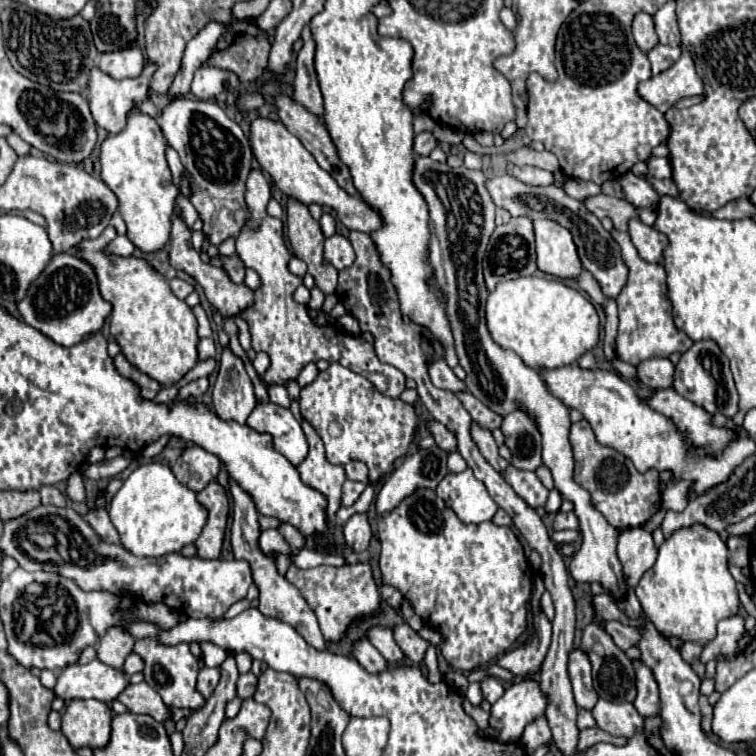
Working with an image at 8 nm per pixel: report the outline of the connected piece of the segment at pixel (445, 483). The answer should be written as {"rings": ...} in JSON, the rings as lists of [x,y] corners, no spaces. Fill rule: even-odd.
{"rings":[[[472,470],[448,474],[436,488],[436,494],[456,512],[462,522],[486,522],[498,510],[498,504],[488,494],[486,486],[474,478]]]}

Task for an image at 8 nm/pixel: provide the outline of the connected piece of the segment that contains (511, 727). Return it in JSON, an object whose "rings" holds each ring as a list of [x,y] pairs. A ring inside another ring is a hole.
{"rings":[[[518,678],[492,706],[490,722],[500,728],[502,742],[518,742],[524,728],[538,716],[544,716],[546,706],[548,694],[540,684],[532,678]]]}

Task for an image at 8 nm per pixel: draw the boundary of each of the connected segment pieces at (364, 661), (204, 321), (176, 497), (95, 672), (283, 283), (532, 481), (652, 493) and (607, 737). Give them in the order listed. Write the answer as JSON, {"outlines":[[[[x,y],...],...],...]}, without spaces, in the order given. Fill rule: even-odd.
{"outlines":[[[[360,638],[352,644],[352,654],[368,672],[380,672],[384,666],[388,666],[384,656],[366,638]]],[[[200,304],[194,306],[194,316],[196,316],[196,320],[198,320],[198,336],[200,336],[200,338],[210,338],[210,336],[212,336],[210,320],[208,320],[208,316],[206,316],[206,312],[204,312],[204,308],[202,308]]],[[[158,462],[144,464],[126,478],[110,502],[108,514],[120,534],[122,546],[134,556],[164,556],[180,552],[200,536],[206,524],[206,510],[196,500],[196,492],[180,484],[168,466]]],[[[92,660],[84,666],[66,666],[58,676],[54,694],[64,702],[74,698],[96,698],[110,704],[128,684],[130,682],[122,670]]],[[[252,170],[252,174],[248,176],[248,190],[246,190],[246,202],[248,208],[252,210],[252,220],[244,226],[242,234],[236,238],[236,254],[244,262],[244,266],[254,268],[260,276],[260,288],[254,290],[254,304],[242,310],[240,318],[246,320],[250,328],[252,348],[256,352],[266,352],[270,356],[270,368],[260,376],[262,384],[286,386],[288,382],[298,378],[300,370],[306,364],[326,360],[326,362],[340,362],[342,366],[348,366],[350,370],[368,378],[382,394],[388,394],[390,398],[398,398],[406,390],[404,386],[406,376],[398,368],[380,362],[370,342],[366,342],[360,336],[344,334],[336,326],[316,324],[310,318],[306,304],[294,302],[292,294],[298,288],[298,276],[290,274],[286,268],[290,260],[290,252],[282,238],[284,224],[282,220],[266,214],[268,200],[270,200],[270,184],[266,182],[260,170]]],[[[512,464],[502,470],[502,478],[516,490],[516,494],[520,494],[520,498],[524,498],[532,508],[540,508],[546,504],[548,498],[548,488],[538,480],[536,472],[530,470],[518,470]]],[[[586,420],[572,424],[570,444],[574,452],[574,480],[590,492],[592,506],[606,518],[606,522],[618,530],[638,528],[660,510],[660,490],[656,470],[640,474],[634,464],[612,448],[600,446]]],[[[598,727],[586,728],[580,734],[581,740],[583,740],[581,744],[587,745],[588,743],[588,748],[600,742],[614,742],[614,744],[624,744],[626,742],[626,738],[616,738],[616,736],[604,732]]]]}

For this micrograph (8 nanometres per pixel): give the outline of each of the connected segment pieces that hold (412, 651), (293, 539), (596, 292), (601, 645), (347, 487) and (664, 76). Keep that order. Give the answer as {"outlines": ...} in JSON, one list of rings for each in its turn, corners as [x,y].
{"outlines":[[[[406,622],[394,626],[394,640],[396,640],[396,644],[400,646],[400,650],[404,652],[404,656],[408,660],[412,660],[414,664],[422,662],[428,644]]],[[[282,524],[282,526],[280,526],[280,532],[284,534],[284,538],[286,538],[286,542],[288,542],[290,546],[294,546],[294,548],[302,548],[302,546],[304,546],[304,538],[302,538],[302,534],[300,534],[294,526]]],[[[584,270],[582,274],[580,274],[580,278],[578,278],[578,284],[580,284],[580,288],[592,298],[592,302],[598,302],[600,306],[604,306],[604,302],[606,302],[606,296],[602,294],[602,288],[600,288],[600,284],[594,280],[594,276],[588,272],[588,270]]],[[[592,622],[584,628],[582,646],[584,646],[584,650],[588,650],[588,656],[592,662],[594,690],[598,692],[598,696],[604,700],[610,700],[610,702],[634,702],[634,698],[636,698],[636,686],[634,686],[636,676],[632,670],[632,662],[624,654],[624,650],[620,650],[614,644],[612,636],[598,622]]],[[[346,480],[342,486],[342,506],[352,506],[356,502],[356,498],[362,494],[362,490],[364,490],[362,482]]],[[[684,52],[680,60],[674,62],[668,70],[638,84],[638,94],[660,112],[672,108],[680,98],[700,96],[702,92],[702,80],[694,70],[690,52]]]]}

